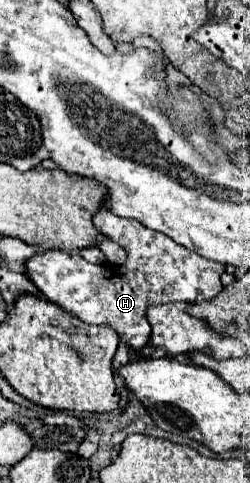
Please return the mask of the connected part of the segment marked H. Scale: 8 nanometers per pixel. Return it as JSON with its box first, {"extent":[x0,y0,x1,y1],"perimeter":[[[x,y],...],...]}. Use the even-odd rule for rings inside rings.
{"extent":[24,207,222,351],"perimeter":[[[104,207],[94,215],[94,227],[126,251],[124,265],[92,265],[74,253],[58,249],[36,253],[24,265],[24,275],[50,303],[72,313],[86,325],[108,325],[118,333],[122,343],[140,351],[150,341],[150,323],[146,319],[146,307],[150,303],[210,301],[220,293],[222,263],[204,259],[168,235],[144,227],[140,221],[118,217]]]}

